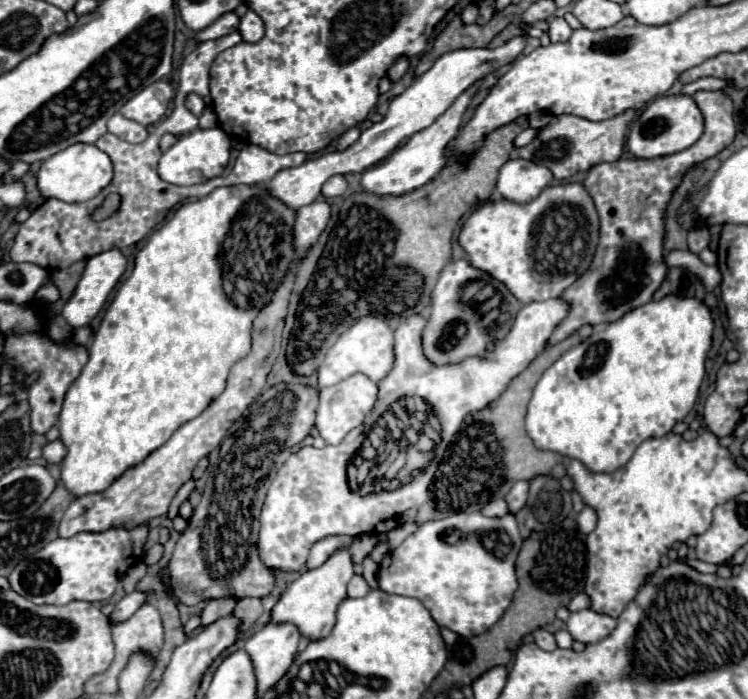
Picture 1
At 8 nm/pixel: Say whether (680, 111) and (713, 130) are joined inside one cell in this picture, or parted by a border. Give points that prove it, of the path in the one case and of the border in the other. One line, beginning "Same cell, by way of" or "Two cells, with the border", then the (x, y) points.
Two cells, with the border (653, 159), (676, 154), (676, 152), (690, 148), (704, 133), (704, 117), (698, 105), (694, 102), (693, 97)

